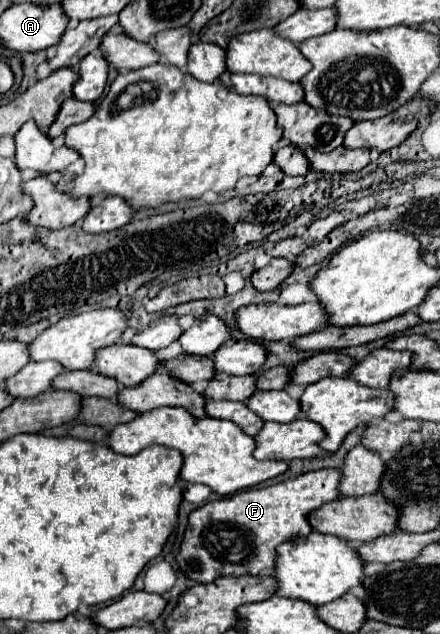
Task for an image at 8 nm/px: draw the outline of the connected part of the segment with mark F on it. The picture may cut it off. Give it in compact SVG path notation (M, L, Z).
M315 470L267 488L251 488L203 504L189 516L177 554L179 568L201 584L209 584L221 576L271 574L277 560L277 546L285 540L293 540L293 536L309 536L309 532L313 532L309 514L341 498L339 482L341 470Z

